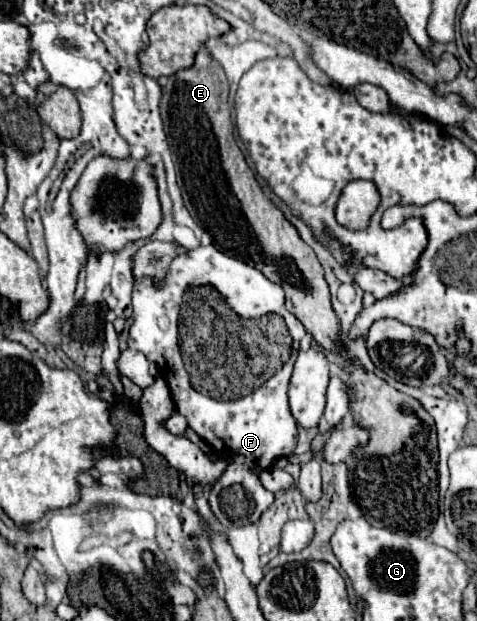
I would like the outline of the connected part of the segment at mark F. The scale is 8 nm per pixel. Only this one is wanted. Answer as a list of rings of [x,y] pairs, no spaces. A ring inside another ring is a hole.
[[[199,246],[191,252],[181,252],[167,268],[165,278],[157,284],[153,278],[143,276],[135,282],[133,288],[133,324],[129,330],[129,348],[139,350],[147,356],[149,362],[155,362],[165,378],[171,398],[179,414],[183,414],[189,426],[213,448],[217,456],[229,460],[229,466],[215,482],[209,492],[209,506],[217,520],[223,526],[245,526],[253,524],[261,518],[261,514],[273,504],[273,492],[265,490],[257,478],[259,470],[267,470],[273,462],[281,456],[293,454],[297,446],[297,422],[287,404],[287,386],[295,364],[295,352],[299,350],[299,342],[305,336],[305,326],[285,308],[285,294],[283,288],[269,278],[265,278],[259,270],[247,266],[241,260],[221,254],[213,246]],[[191,282],[211,282],[215,290],[223,290],[227,294],[227,302],[239,310],[239,314],[269,314],[277,312],[287,322],[287,328],[293,336],[293,354],[291,362],[283,366],[275,378],[269,378],[259,390],[241,398],[241,400],[215,400],[201,392],[197,392],[191,382],[189,374],[183,366],[179,344],[177,344],[177,320],[179,320],[179,302],[183,300],[183,290],[191,286]],[[233,484],[243,486],[243,490],[251,496],[251,500],[243,500],[241,504],[223,504],[221,492]]]

